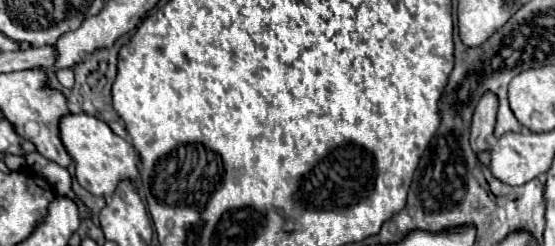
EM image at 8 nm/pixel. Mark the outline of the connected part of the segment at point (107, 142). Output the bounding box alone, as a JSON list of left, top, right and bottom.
[61,113,139,197]

